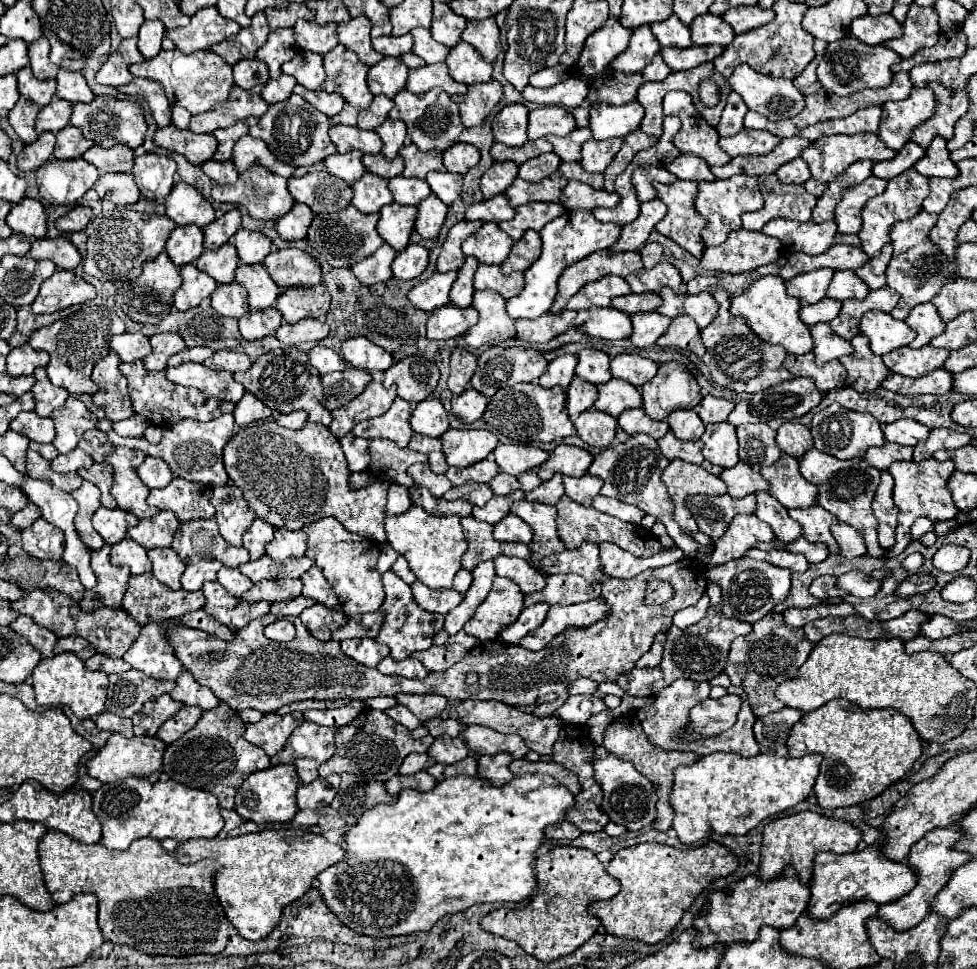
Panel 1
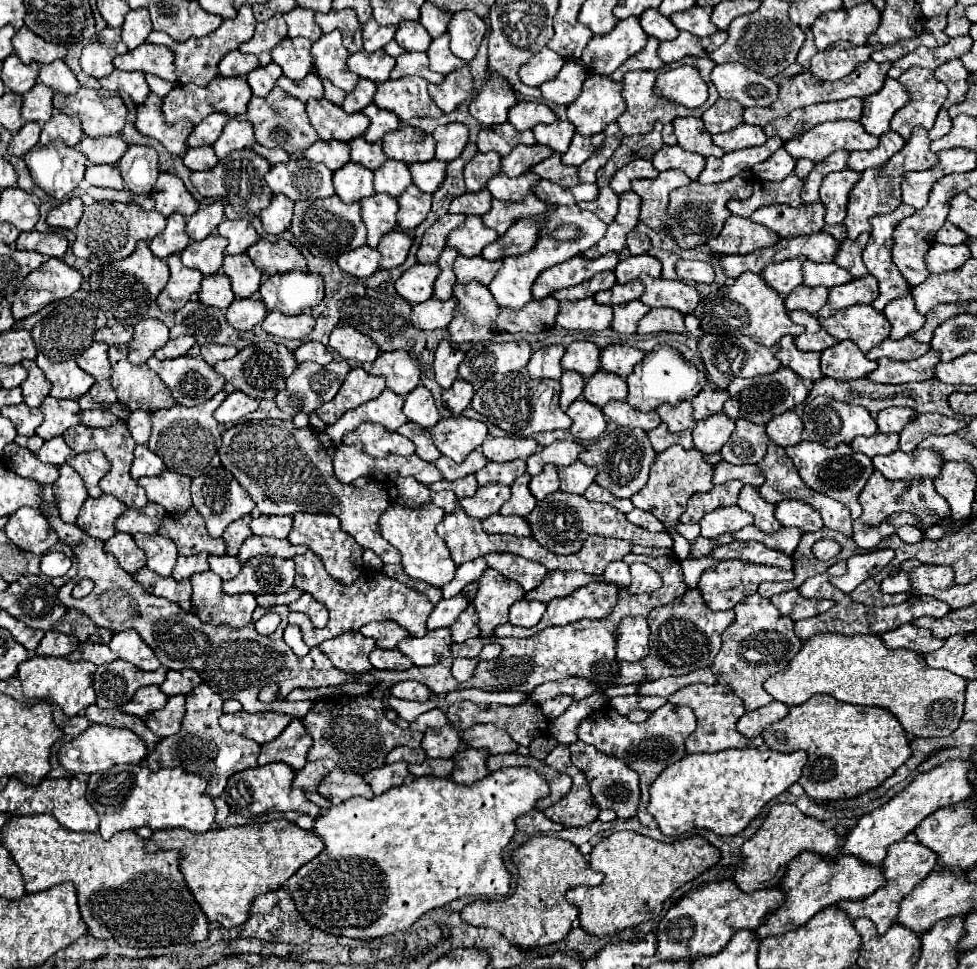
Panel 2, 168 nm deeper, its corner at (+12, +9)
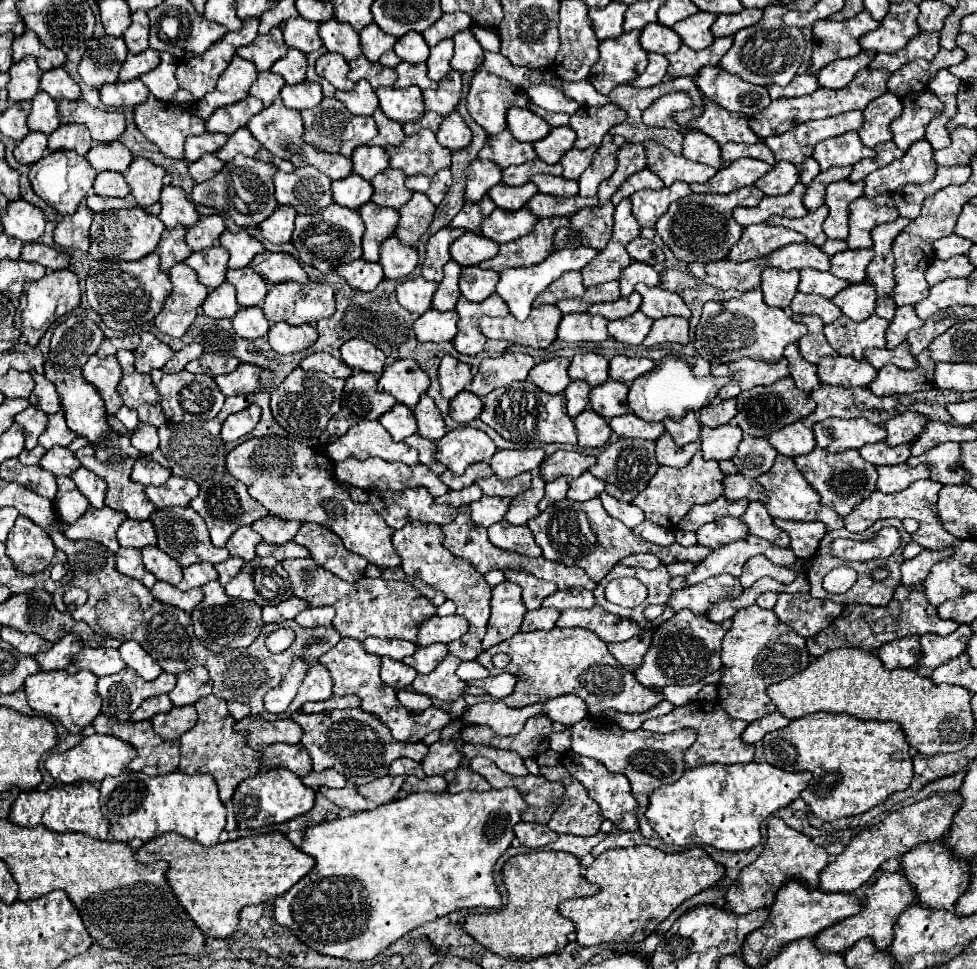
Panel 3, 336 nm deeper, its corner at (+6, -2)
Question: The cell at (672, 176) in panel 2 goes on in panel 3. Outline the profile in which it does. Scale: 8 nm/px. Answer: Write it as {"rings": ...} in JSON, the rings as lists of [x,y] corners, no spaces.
{"rings":[[[675,182],[661,190],[639,190],[631,196],[633,202],[633,216],[637,218],[639,226],[653,228],[655,222],[667,212],[669,204],[691,194],[689,184]]]}

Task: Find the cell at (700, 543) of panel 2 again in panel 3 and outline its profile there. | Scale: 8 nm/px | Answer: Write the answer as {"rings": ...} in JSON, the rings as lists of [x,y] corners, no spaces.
{"rings":[[[565,498],[553,504],[553,508],[547,508],[545,512],[529,520],[527,526],[531,528],[535,542],[543,548],[545,558],[563,562],[565,566],[583,568],[587,576],[593,578],[595,584],[599,584],[611,572],[611,568],[629,554],[641,554],[641,552],[657,554],[657,558],[665,566],[673,562],[685,562],[685,560],[701,564],[711,554],[711,548],[705,548],[701,544],[695,544],[689,548],[683,548],[679,544],[663,546],[663,548],[657,544],[649,544],[647,540],[641,540],[637,534],[633,534],[633,530],[629,530],[625,524],[611,518],[601,506],[599,498],[593,498],[589,502],[573,502]]]}

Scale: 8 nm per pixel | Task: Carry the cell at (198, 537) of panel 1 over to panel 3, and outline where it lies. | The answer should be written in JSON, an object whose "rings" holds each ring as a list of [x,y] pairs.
{"rings":[[[191,506],[159,508],[151,516],[151,522],[153,522],[155,532],[157,532],[157,546],[165,554],[173,556],[181,564],[181,568],[187,568],[187,566],[197,564],[197,562],[219,564],[219,562],[223,562],[223,560],[229,558],[227,548],[217,548],[217,546],[211,544],[211,538],[209,538],[209,532],[207,532],[207,526],[205,526],[203,518]]]}

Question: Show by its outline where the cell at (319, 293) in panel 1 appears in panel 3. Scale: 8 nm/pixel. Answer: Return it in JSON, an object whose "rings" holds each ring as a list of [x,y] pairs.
{"rings":[[[281,282],[273,284],[273,288],[267,292],[263,300],[263,312],[271,324],[275,322],[289,322],[289,324],[317,324],[321,318],[329,318],[335,312],[335,296],[329,284],[325,282],[307,282],[307,284],[297,284],[297,282]]]}

